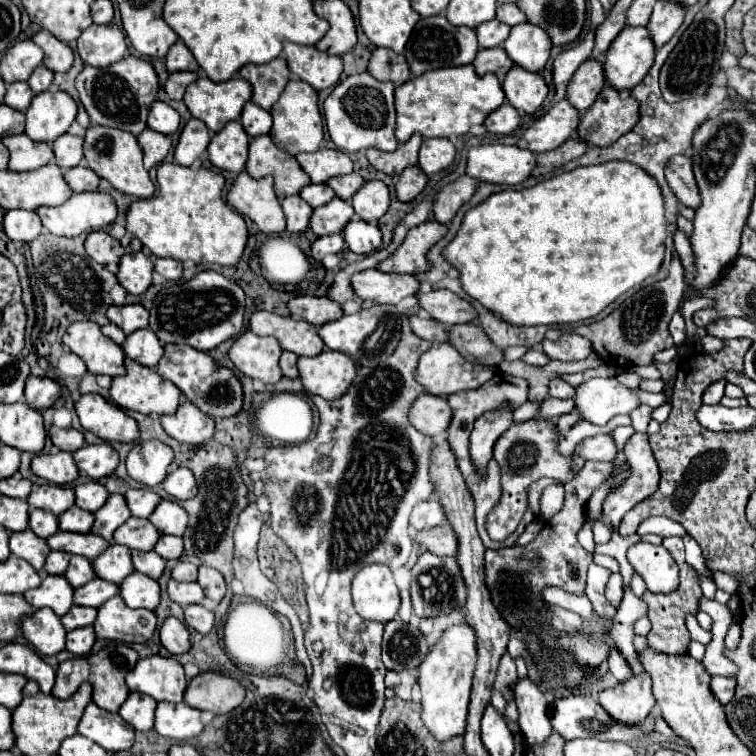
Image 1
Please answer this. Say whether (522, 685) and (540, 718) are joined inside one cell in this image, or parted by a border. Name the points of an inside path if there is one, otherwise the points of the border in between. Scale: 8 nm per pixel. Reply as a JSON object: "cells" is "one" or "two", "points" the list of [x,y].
{"cells":"one","points":[[536,701]]}

